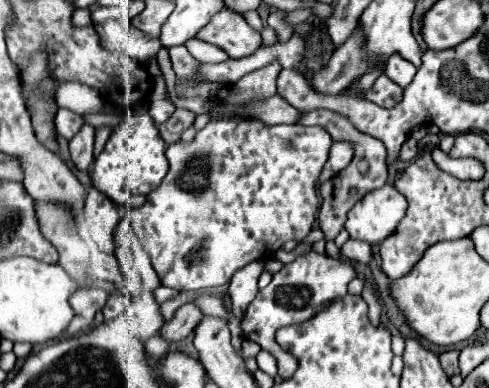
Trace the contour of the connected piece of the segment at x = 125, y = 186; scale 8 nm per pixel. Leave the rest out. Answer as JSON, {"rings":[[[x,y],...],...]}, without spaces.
{"rings":[[[148,113],[126,115],[120,125],[113,130],[104,151],[96,157],[94,169],[90,173],[92,185],[102,191],[112,201],[126,205],[130,195],[148,195],[154,191],[168,171],[168,161],[164,157],[166,143],[158,135],[158,129]]]}

